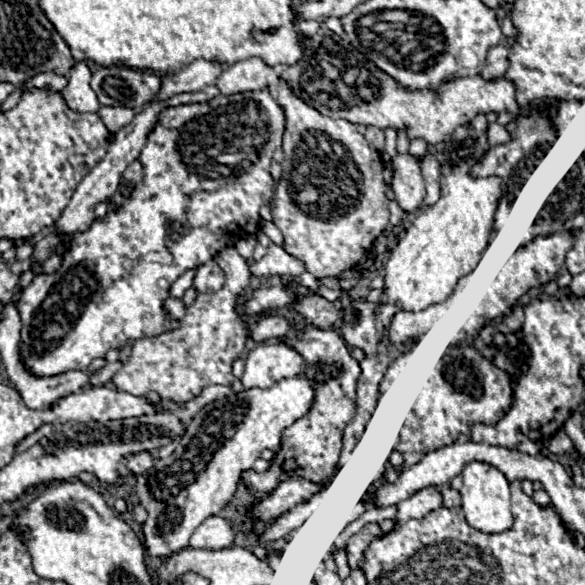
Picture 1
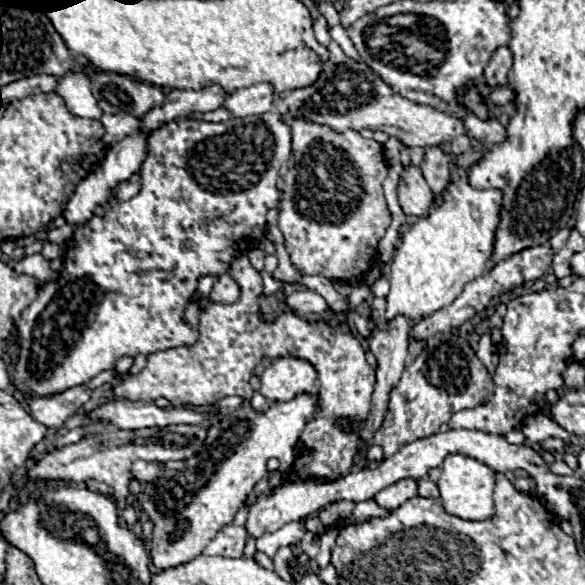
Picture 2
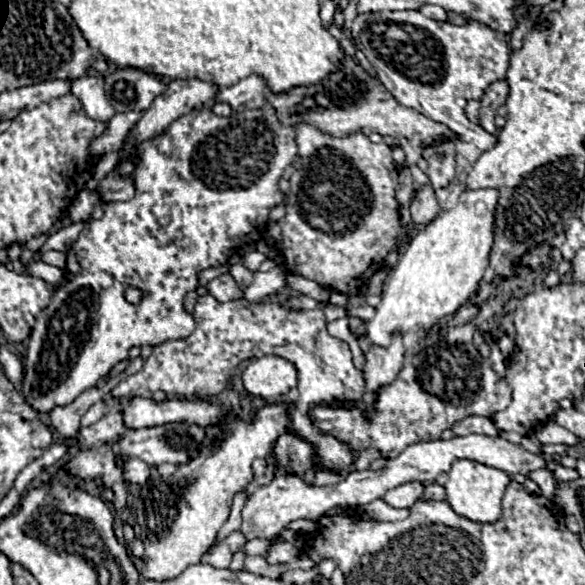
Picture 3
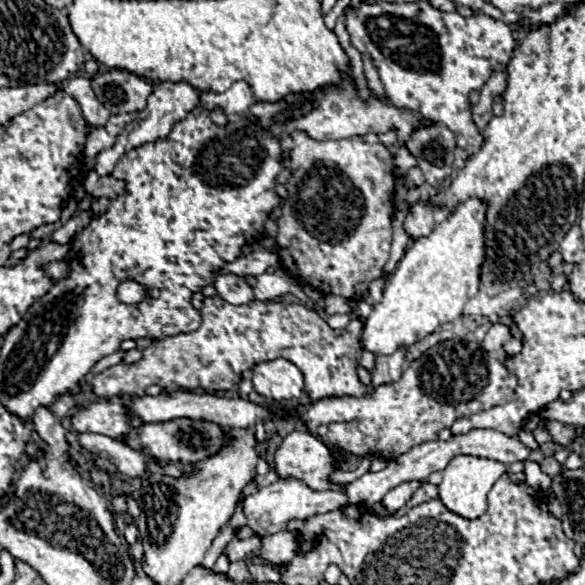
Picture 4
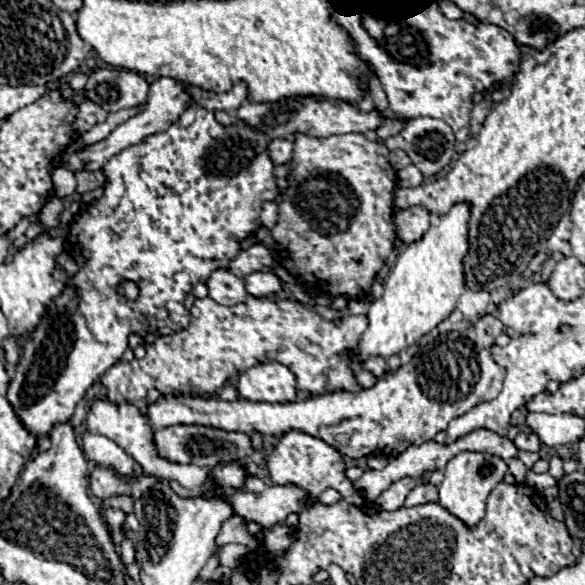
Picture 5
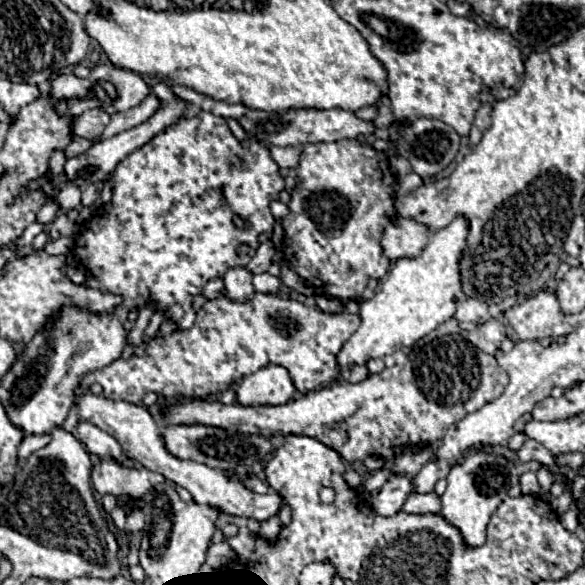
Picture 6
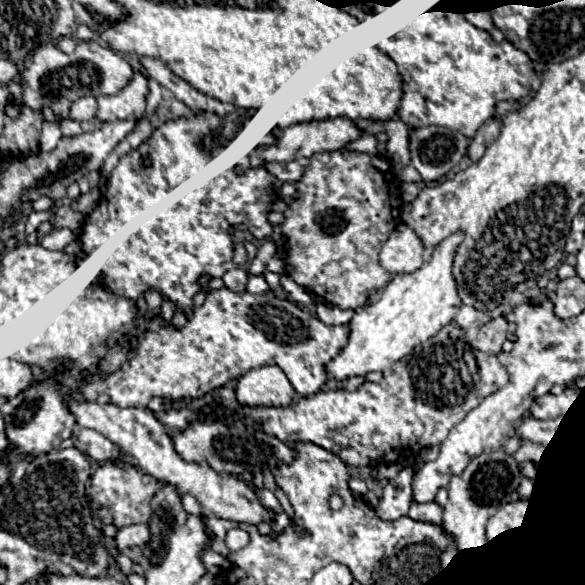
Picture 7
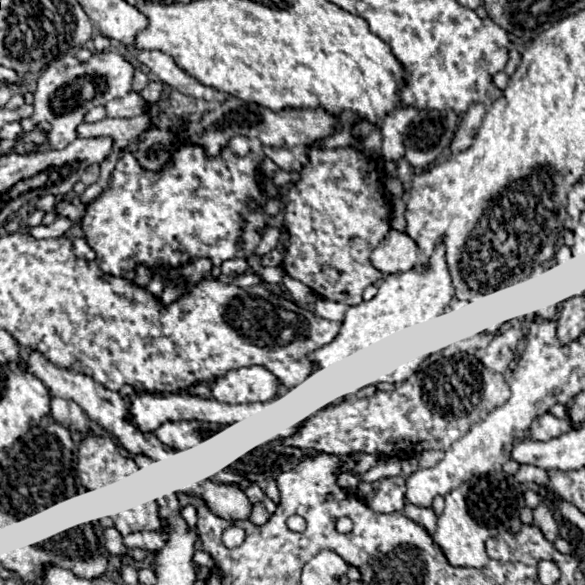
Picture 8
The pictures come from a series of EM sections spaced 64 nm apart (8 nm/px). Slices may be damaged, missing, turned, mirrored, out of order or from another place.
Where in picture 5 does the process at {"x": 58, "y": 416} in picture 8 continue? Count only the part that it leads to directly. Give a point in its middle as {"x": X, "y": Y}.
{"x": 103, "y": 450}

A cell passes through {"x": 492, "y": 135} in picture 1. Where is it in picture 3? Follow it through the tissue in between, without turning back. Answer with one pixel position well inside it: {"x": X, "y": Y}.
{"x": 468, "y": 59}

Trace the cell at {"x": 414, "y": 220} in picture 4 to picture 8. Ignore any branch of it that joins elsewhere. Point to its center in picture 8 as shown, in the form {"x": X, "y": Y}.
{"x": 397, "y": 255}

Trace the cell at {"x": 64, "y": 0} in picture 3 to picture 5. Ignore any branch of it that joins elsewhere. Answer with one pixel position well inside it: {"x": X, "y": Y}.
{"x": 73, "y": 4}

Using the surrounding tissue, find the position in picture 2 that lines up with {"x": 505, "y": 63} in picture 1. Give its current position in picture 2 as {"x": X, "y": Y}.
{"x": 512, "y": 59}

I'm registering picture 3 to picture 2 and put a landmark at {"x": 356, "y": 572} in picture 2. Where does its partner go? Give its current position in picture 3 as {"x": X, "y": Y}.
{"x": 366, "y": 573}

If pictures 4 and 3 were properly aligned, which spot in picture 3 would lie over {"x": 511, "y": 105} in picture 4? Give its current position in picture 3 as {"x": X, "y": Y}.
{"x": 511, "y": 113}

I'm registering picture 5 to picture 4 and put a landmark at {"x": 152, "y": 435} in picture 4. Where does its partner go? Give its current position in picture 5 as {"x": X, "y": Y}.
{"x": 152, "y": 440}

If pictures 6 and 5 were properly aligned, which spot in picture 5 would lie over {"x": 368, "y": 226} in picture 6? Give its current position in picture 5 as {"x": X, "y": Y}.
{"x": 371, "y": 221}

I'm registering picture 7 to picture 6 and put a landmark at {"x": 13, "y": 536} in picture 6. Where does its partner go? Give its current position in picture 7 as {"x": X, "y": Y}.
{"x": 8, "y": 539}

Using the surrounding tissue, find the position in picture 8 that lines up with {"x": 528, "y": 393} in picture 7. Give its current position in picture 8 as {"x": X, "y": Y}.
{"x": 530, "y": 412}

